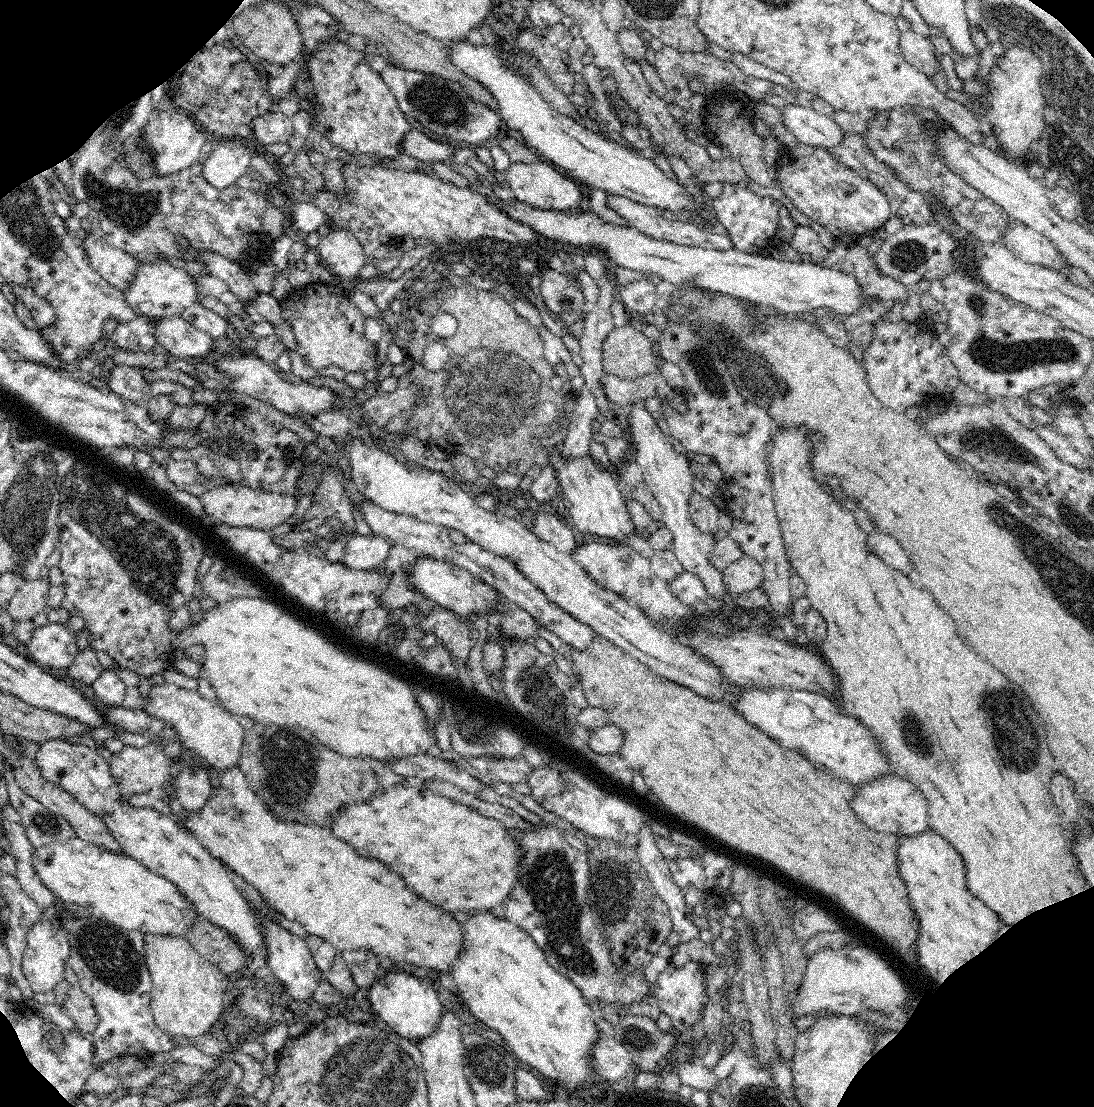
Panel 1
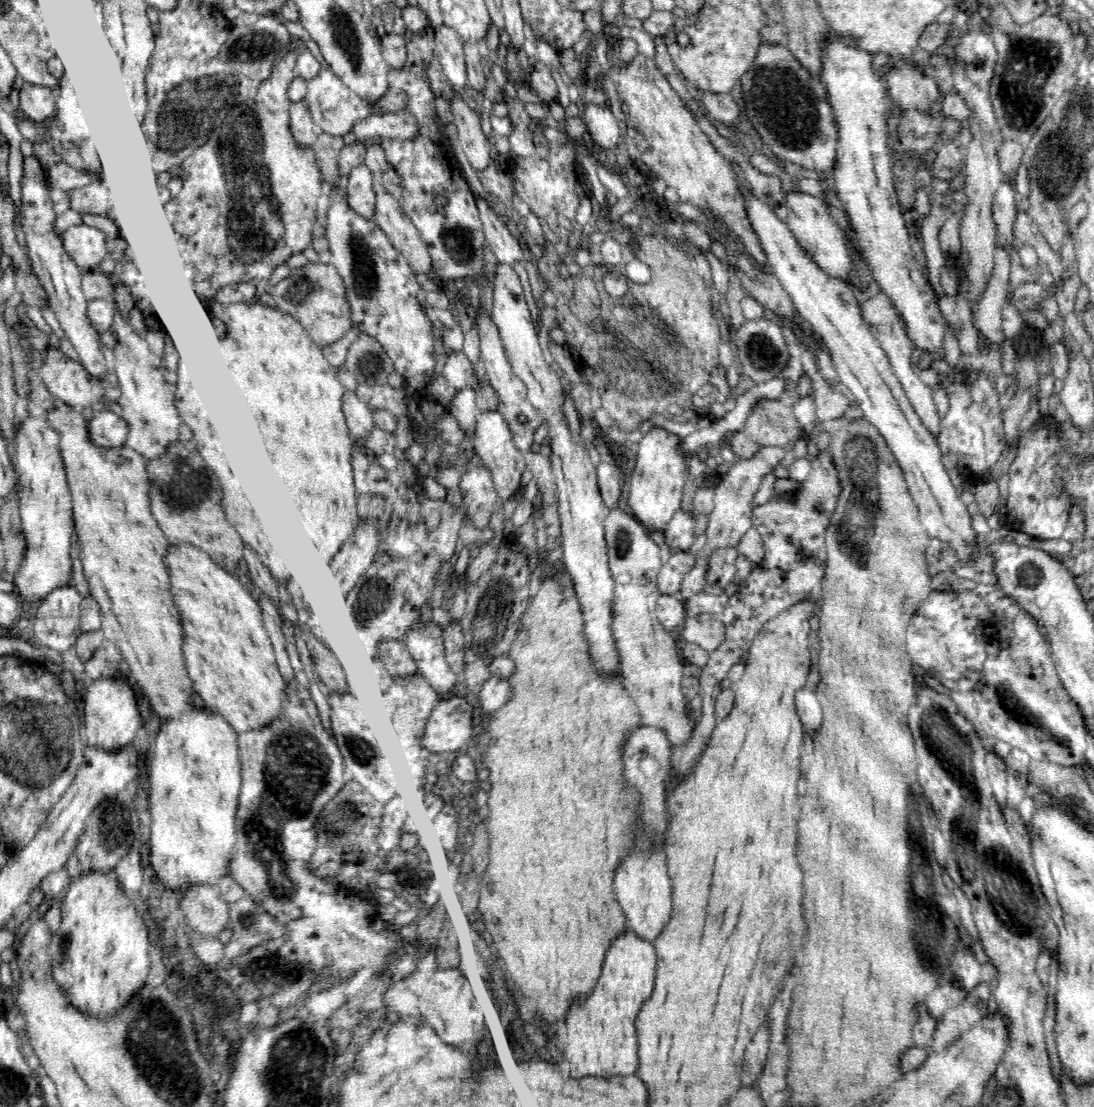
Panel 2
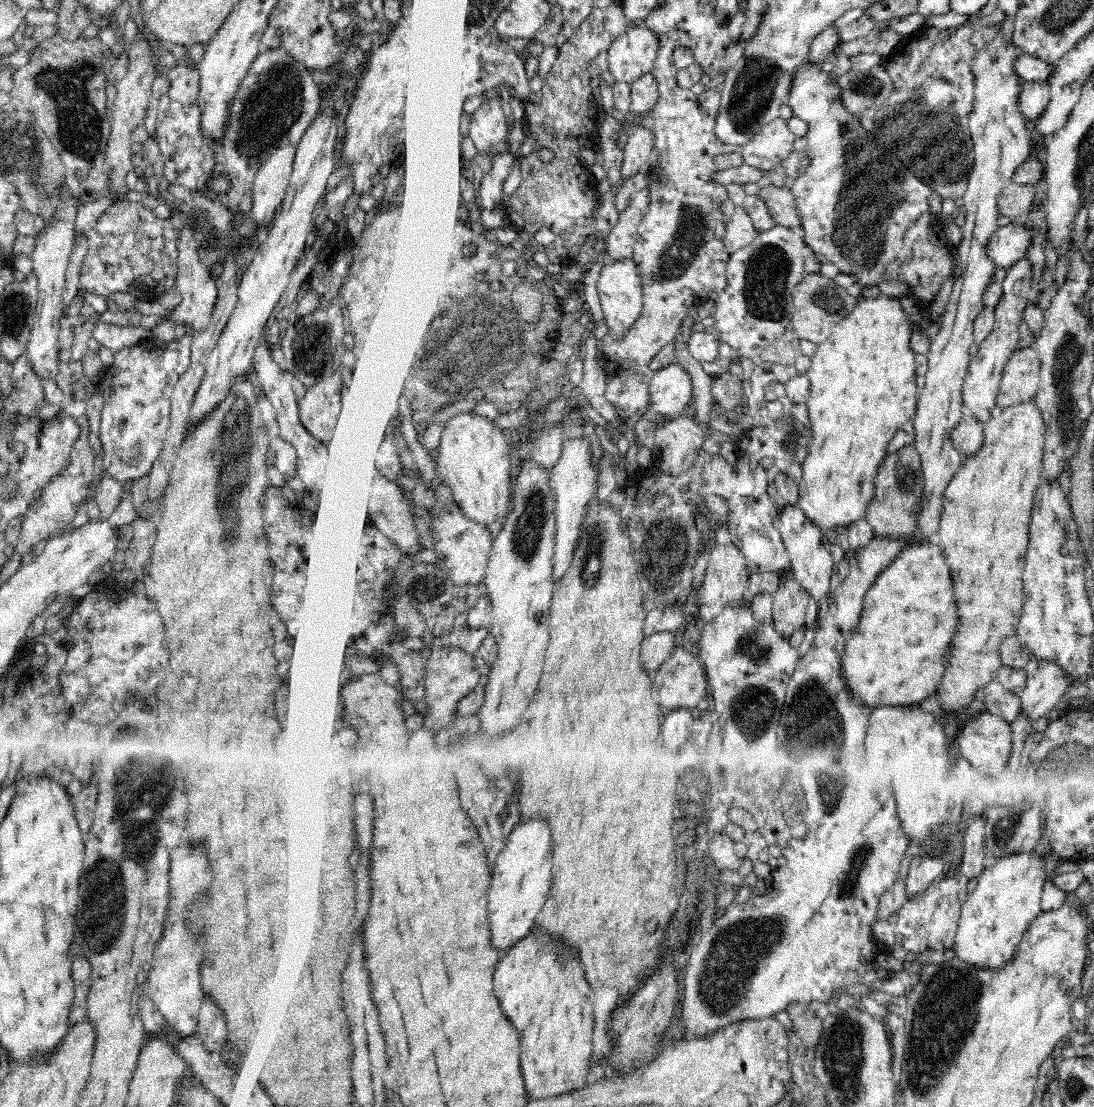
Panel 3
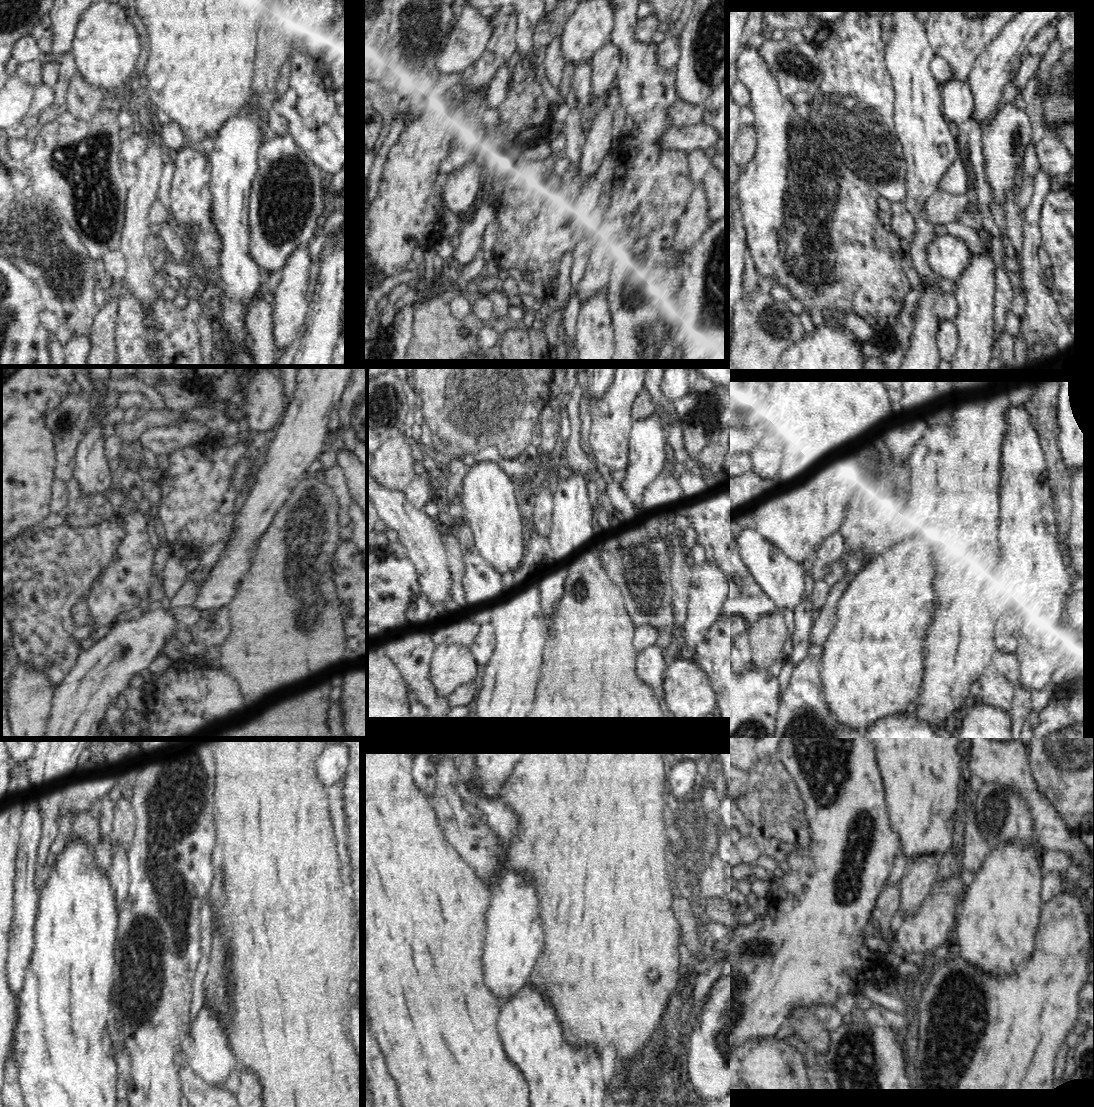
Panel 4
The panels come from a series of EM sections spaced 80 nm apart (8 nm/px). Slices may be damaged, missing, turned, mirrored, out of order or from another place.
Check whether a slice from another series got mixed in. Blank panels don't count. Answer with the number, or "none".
none

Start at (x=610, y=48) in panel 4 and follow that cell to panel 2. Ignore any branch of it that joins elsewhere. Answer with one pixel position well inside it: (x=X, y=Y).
(x=448, y=50)

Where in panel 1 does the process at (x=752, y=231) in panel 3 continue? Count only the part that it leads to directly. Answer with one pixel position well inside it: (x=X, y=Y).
(x=239, y=507)

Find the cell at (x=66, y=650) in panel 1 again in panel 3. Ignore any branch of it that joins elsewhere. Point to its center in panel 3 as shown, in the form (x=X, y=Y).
(x=1008, y=246)

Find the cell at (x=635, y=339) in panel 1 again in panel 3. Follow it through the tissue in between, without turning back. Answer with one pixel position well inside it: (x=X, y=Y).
(x=320, y=411)

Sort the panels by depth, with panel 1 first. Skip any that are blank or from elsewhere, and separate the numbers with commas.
1, 2, 4, 3

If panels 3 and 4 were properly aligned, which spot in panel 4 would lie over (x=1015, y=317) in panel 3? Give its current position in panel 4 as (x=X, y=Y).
(x=981, y=331)

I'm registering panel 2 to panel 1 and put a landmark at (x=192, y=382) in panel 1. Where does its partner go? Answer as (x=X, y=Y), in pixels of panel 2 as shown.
(x=435, y=106)

